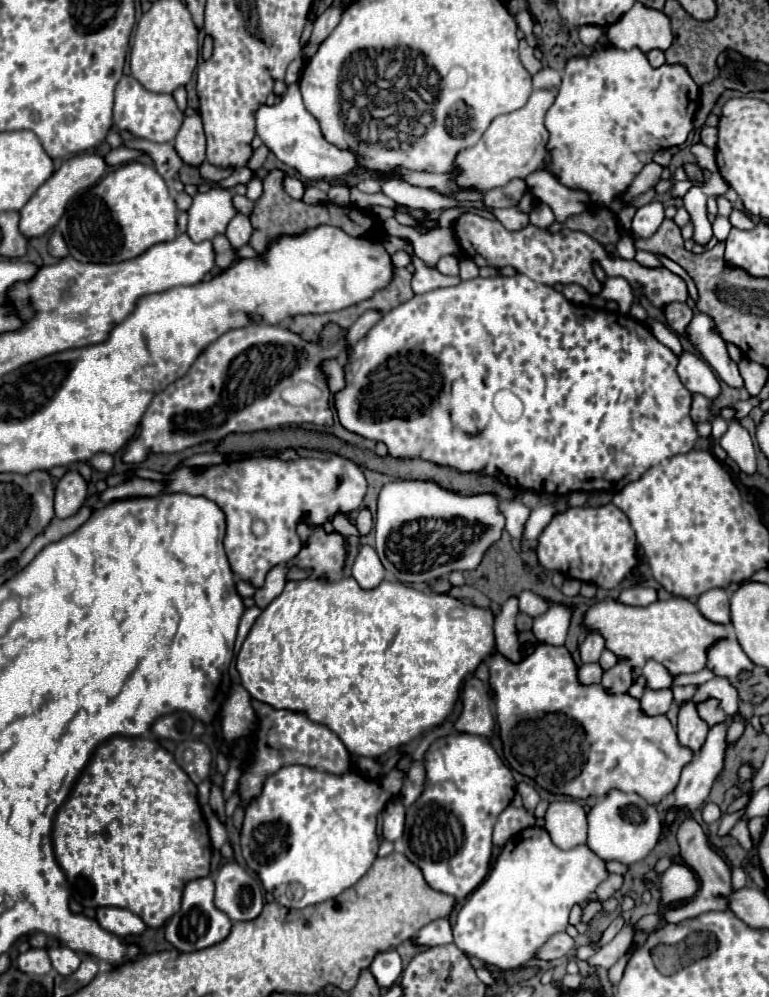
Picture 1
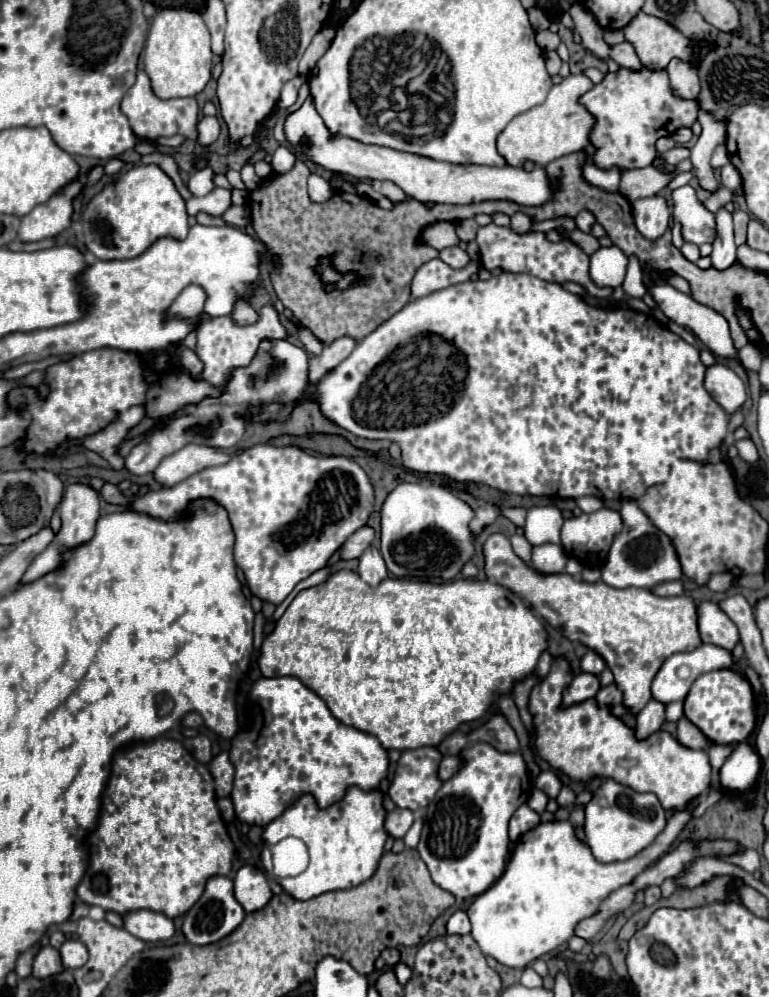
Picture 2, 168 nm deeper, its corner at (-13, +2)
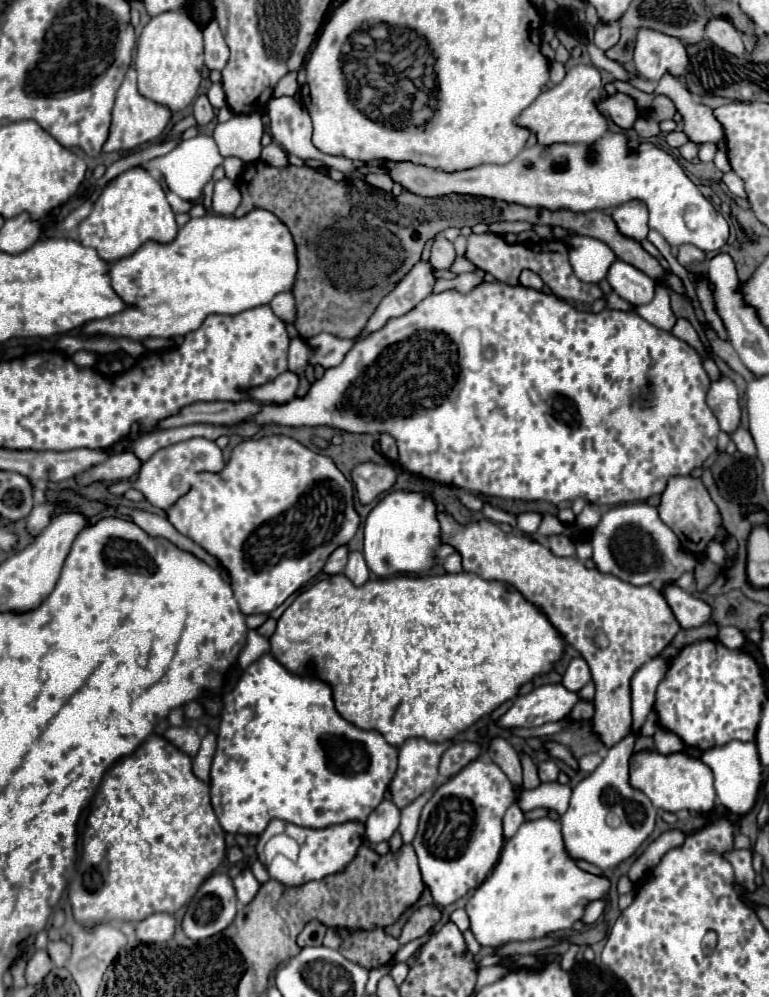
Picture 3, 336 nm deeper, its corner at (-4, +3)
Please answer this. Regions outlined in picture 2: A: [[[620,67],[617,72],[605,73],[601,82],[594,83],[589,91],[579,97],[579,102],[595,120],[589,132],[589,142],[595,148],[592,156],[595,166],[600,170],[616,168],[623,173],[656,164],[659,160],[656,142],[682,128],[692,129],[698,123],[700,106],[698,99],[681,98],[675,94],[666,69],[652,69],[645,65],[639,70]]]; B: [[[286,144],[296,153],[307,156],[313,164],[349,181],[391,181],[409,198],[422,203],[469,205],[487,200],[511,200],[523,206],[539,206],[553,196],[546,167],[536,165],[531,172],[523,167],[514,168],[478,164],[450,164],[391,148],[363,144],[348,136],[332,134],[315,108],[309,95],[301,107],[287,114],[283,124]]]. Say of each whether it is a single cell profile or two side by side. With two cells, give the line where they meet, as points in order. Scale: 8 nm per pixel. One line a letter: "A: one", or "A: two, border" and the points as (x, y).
A: one
B: one

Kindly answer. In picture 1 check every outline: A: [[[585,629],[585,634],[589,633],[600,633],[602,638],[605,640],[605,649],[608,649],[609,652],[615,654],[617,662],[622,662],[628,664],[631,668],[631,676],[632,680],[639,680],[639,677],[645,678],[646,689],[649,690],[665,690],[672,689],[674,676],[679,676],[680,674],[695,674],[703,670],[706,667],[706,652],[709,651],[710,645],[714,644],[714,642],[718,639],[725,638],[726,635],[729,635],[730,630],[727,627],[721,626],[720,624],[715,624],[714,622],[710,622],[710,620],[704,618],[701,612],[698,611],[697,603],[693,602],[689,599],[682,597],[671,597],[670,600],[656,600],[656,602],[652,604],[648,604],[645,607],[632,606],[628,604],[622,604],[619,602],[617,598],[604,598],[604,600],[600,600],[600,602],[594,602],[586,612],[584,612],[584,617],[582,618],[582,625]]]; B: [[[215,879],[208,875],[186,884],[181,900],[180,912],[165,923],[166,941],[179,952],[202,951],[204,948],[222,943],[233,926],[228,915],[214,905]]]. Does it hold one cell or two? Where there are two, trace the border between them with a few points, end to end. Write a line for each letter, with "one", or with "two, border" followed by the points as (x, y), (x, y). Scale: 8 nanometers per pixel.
A: two, border (642, 675), (640, 673), (642, 666), (650, 658), (659, 661), (674, 675)
B: one

